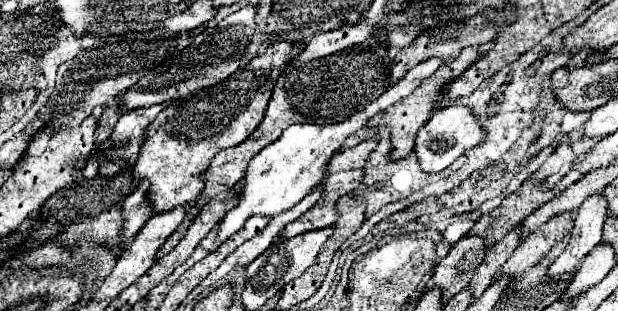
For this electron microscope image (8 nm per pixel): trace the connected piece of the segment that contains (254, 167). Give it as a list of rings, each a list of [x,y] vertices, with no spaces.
[[[428,59],[428,61],[418,63],[396,85],[392,85],[384,95],[380,95],[380,99],[376,99],[372,105],[368,105],[360,115],[354,115],[352,119],[346,119],[342,123],[332,123],[332,125],[292,125],[292,127],[284,129],[280,139],[276,139],[274,143],[264,147],[264,151],[254,155],[252,161],[248,163],[248,169],[242,179],[242,189],[238,195],[238,205],[232,207],[230,211],[226,211],[224,217],[220,219],[220,223],[216,223],[214,245],[220,247],[230,235],[234,235],[246,223],[246,219],[250,219],[254,215],[276,217],[282,211],[288,211],[290,207],[300,203],[320,183],[320,179],[324,175],[324,167],[328,165],[328,161],[336,153],[336,149],[346,141],[346,137],[350,137],[352,133],[362,129],[366,125],[366,121],[370,117],[374,117],[376,113],[380,113],[386,107],[390,107],[392,103],[408,97],[422,83],[422,79],[430,77],[440,65],[442,65],[440,59]]]

